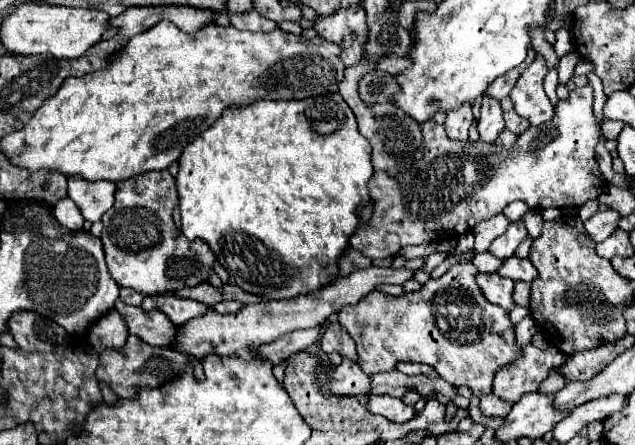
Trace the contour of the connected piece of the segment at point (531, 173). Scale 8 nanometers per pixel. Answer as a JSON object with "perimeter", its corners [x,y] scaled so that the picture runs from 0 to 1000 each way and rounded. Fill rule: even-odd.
{"perimeter":[[[907,198],[898,207],[898,220],[879,229],[876,256],[866,274],[869,301],[863,301],[863,279],[835,283],[825,301],[816,306],[809,333],[769,328],[762,319],[721,319],[709,315],[699,297],[699,283],[674,270],[665,279],[668,301],[668,355],[655,369],[649,387],[636,387],[630,404],[617,404],[608,387],[589,387],[583,404],[583,440],[589,449],[589,481],[583,499],[570,499],[567,512],[551,535],[551,553],[570,566],[580,580],[611,580],[643,548],[690,544],[693,521],[718,530],[743,517],[746,503],[769,494],[787,481],[803,454],[822,449],[841,472],[857,467],[910,467],[923,449],[942,445],[954,404],[942,378],[935,333],[945,319],[945,279],[935,261],[935,207],[932,198]]]}

